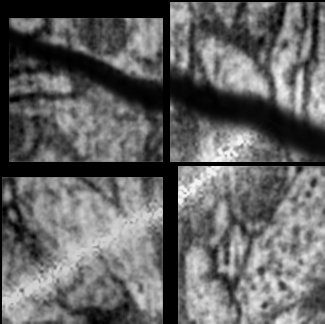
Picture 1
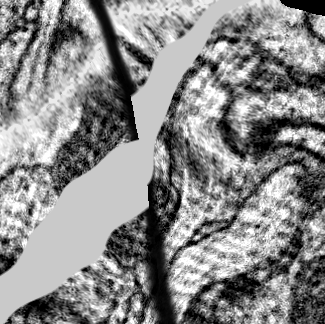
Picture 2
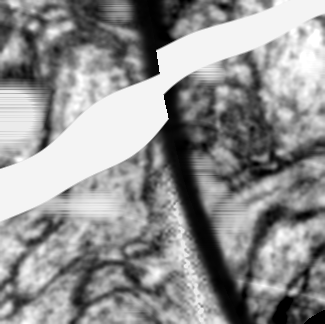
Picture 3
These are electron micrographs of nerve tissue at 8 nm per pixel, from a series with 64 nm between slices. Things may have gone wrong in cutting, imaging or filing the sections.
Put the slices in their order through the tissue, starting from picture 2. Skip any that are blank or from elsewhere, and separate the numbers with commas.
2, 1, 3

